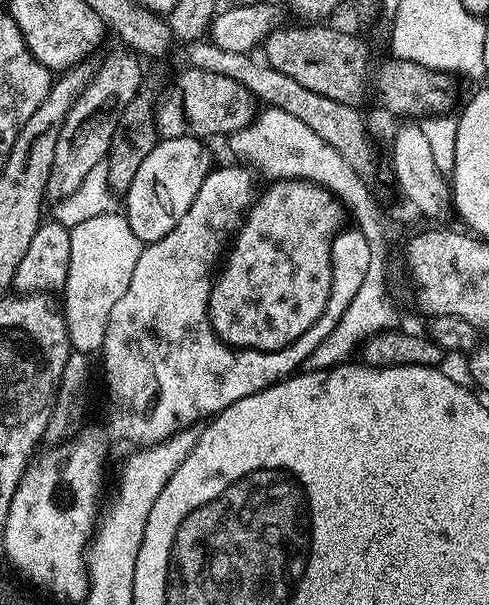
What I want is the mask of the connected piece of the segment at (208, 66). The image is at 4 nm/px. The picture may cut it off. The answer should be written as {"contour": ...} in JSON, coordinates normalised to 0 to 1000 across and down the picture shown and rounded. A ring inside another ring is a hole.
{"contour":[[[409,64],[380,73],[384,109],[415,114],[419,119],[450,121],[489,134],[505,149],[534,169],[548,175],[566,177],[609,193],[640,218],[669,233],[701,264],[712,268],[738,291],[759,293],[771,276],[771,256],[763,236],[751,220],[746,203],[724,174],[703,172],[669,162],[665,157],[644,154],[624,145],[611,136],[562,116],[536,99],[517,98],[517,91],[501,86],[472,88],[470,83],[448,81],[431,68]]]}

